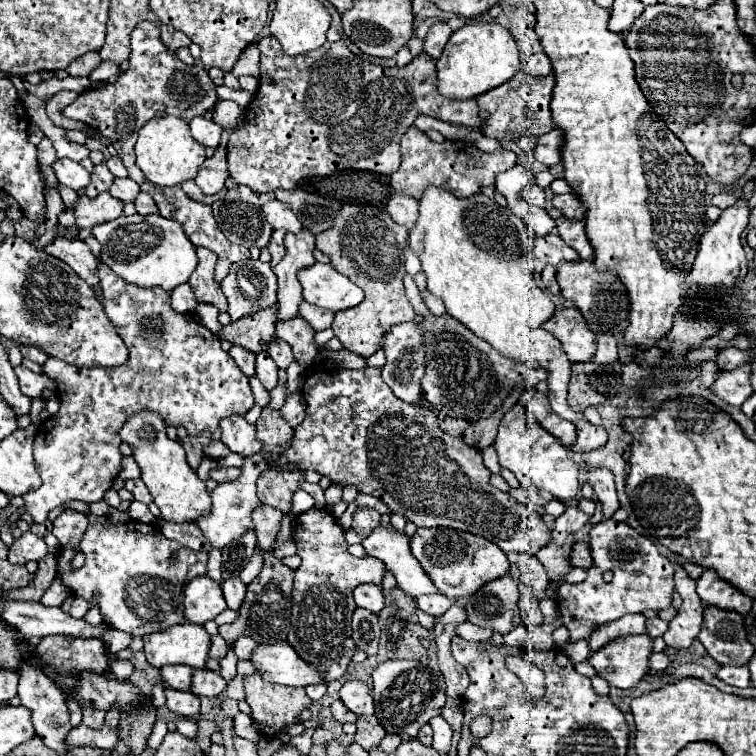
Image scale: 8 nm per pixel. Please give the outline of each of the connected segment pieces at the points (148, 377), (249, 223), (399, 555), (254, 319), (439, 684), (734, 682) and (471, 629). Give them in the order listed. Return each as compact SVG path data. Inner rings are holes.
M100 264L98 270L100 288L102 288L102 306L110 322L116 326L120 338L126 342L130 358L126 366L118 368L78 368L56 358L48 358L44 364L44 374L56 382L60 410L56 416L50 416L36 434L34 440L34 466L42 478L42 486L32 494L24 496L26 512L34 518L36 524L44 522L48 512L68 500L98 502L104 492L112 486L114 478L120 472L119 436L122 424L136 412L148 408L160 412L164 422L170 426L182 424L190 436L196 436L204 430L212 432L210 446L204 446L208 458L220 460L230 454L230 450L220 440L220 420L228 416L240 416L240 408L252 408L254 396L248 384L248 378L238 370L236 362L228 352L220 348L220 340L208 332L192 314L178 314L170 306L170 294L162 288L138 288L128 284L124 278L118 278L110 268Z
M248 186L230 188L222 200L212 204L212 210L218 228L232 244L242 244L248 248L268 246L272 226L266 222L258 194Z
M374 528L362 542L368 556L374 556L386 564L394 574L398 586L412 598L438 592L426 578L426 572L410 552L410 538L394 528Z
M276 306L260 310L252 316L240 318L238 322L232 322L222 328L222 336L232 346L242 346L250 350L252 354L260 354L268 350L268 344L276 340Z
M388 660L380 664L372 674L372 696L376 706L376 718L388 734L402 738L414 738L418 730L428 724L432 716L438 716L446 702L446 684L438 670L432 670L418 660Z
M720 666L716 676L730 686L738 686L738 688L750 686L750 674L746 666Z
M462 622L456 626L456 636L460 636L462 640L468 640L468 642L484 642L492 634L494 634L492 630L484 630L484 628L470 624L470 622Z

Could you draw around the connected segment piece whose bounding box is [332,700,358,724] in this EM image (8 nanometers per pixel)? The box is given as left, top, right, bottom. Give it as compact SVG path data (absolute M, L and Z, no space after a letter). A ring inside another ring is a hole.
M336 700L334 704L332 704L332 714L334 714L334 720L338 720L338 722L356 722L358 720L358 716L354 714L354 712L350 712L350 710L346 710L346 706L340 702L340 700Z

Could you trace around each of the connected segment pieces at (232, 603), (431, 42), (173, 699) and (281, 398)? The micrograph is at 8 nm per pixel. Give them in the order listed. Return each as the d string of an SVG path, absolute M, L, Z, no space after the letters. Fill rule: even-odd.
M230 578L222 582L222 590L224 590L224 600L228 604L230 610L238 610L242 606L244 594L246 594L246 584L240 578Z
M446 22L434 24L434 26L428 30L426 38L424 38L424 52L426 52L430 58L438 60L438 56L442 54L444 46L446 46L446 42L448 42L448 38L450 38L450 34L452 34L452 30L450 30L450 26L448 26Z
M172 688L164 690L166 696L166 706L178 714L178 716L196 716L200 712L200 698L194 696L192 692L178 692Z
M277 385L272 392L270 392L270 404L268 408L282 408L286 399L286 385Z

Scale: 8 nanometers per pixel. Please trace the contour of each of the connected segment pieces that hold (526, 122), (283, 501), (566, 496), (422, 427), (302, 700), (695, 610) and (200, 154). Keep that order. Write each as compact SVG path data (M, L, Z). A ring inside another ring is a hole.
M518 72L502 86L478 96L476 102L480 110L490 112L490 118L484 122L484 134L496 140L520 140L522 136L542 136L554 130L552 110L550 110L552 88L554 88L552 74L544 78L532 78Z
M266 470L258 478L258 498L266 506L272 506L282 512L290 512L292 494L298 490L298 482L302 480L304 480L302 472Z
M514 404L500 420L494 448L498 452L500 466L514 472L514 476L520 480L520 486L526 488L528 484L532 484L534 488L544 488L552 492L560 502L570 502L572 498L576 498L580 488L578 464L568 458L568 450L558 442L558 438L526 418L522 404Z
M316 366L310 374L306 374L302 396L306 402L306 418L300 426L296 426L292 446L282 454L282 464L294 462L300 470L316 470L318 474L328 476L334 484L356 486L360 494L380 498L390 512L402 514L416 526L448 526L482 536L500 546L500 550L506 554L536 554L540 548L552 542L550 528L536 512L490 484L490 470L482 464L480 450L468 446L462 438L444 434L438 426L436 414L430 412L430 408L412 406L398 400L382 382L380 368L330 370L326 366Z
M256 672L244 678L244 688L246 702L252 708L252 720L264 738L274 738L286 726L294 724L296 716L312 702L304 688L270 684Z
M676 566L674 574L676 592L682 596L682 606L676 618L668 624L668 632L662 636L670 648L688 648L700 632L702 624L702 600L696 592L696 582L686 574L682 566Z
M160 116L146 122L138 134L134 152L138 168L156 186L178 186L186 180L194 180L202 162L206 160L204 146L192 138L190 126L176 116Z

